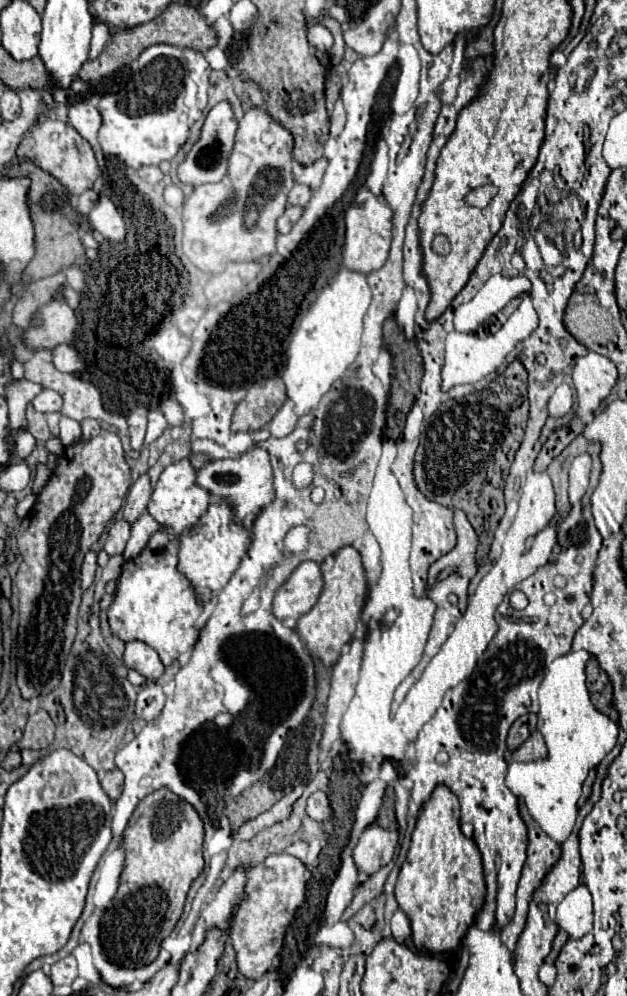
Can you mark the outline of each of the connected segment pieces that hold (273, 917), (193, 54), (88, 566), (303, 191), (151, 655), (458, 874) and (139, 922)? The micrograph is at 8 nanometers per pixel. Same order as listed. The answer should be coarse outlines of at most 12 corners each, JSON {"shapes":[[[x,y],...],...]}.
{"shapes":[[[274,854],[248,872],[230,926],[238,970],[264,976],[306,900],[306,866]],[[154,44],[102,96],[98,142],[130,168],[172,160],[202,116],[210,64]],[[90,550],[82,564],[82,590],[94,582],[96,552]],[[296,184],[288,196],[288,204],[306,206],[312,188]],[[138,640],[126,644],[124,664],[158,682],[164,664]],[[438,786],[396,900],[420,954],[458,948],[484,906],[482,854]],[[168,788],[124,830],[126,864],[100,940],[158,956],[204,870],[204,822]]]}

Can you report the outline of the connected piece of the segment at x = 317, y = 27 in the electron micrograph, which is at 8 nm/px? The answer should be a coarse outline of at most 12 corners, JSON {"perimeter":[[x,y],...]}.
{"perimeter":[[322,24],[308,28],[308,42],[320,52],[330,52],[332,32]]}

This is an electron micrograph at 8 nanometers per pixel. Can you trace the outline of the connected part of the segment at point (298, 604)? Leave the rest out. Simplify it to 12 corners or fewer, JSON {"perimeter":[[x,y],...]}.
{"perimeter":[[302,562],[276,592],[274,614],[298,620],[316,604],[320,564]]}

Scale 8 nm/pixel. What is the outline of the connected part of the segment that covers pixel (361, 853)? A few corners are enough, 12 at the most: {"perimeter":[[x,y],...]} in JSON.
{"perimeter":[[372,824],[354,848],[360,872],[374,874],[394,858],[396,830]]}

